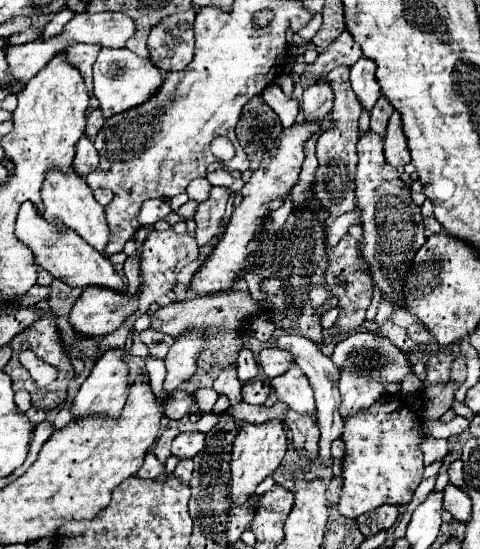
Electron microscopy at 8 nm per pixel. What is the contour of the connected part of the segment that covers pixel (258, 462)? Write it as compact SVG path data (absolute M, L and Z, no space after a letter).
M272 419L270 423L262 423L262 425L244 423L240 427L232 447L230 481L226 485L232 507L242 507L256 493L256 487L278 469L278 465L284 459L284 453L286 453L286 429L280 419Z

